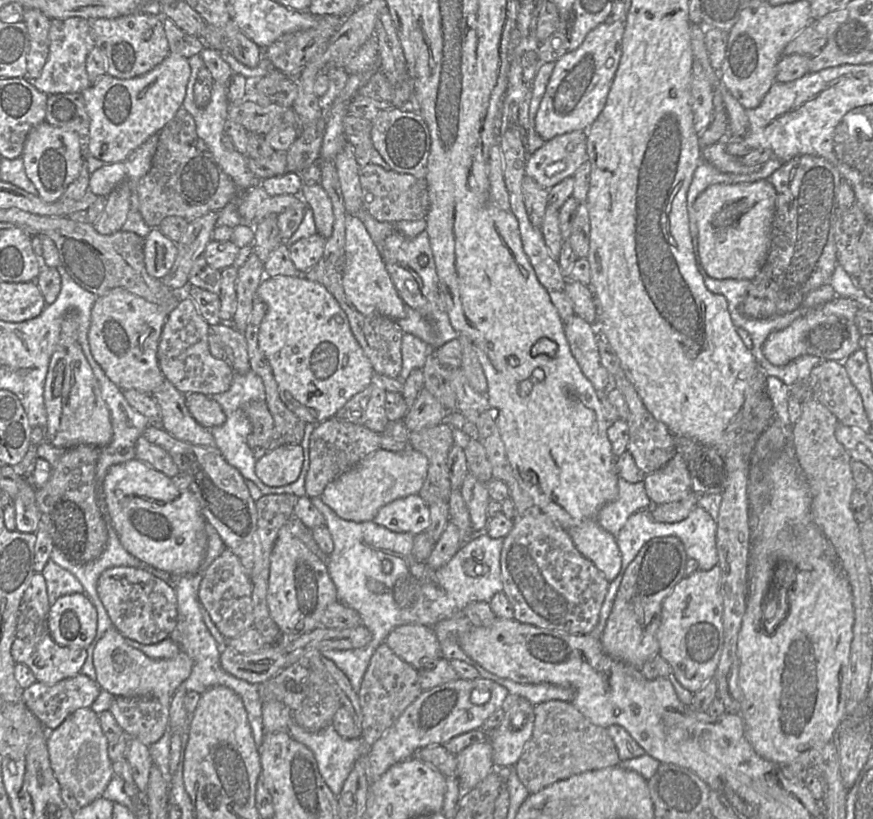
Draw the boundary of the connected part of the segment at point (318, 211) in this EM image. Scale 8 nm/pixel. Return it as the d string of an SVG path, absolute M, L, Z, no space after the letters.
M302 182L300 195L313 211L317 232L325 239L329 238L333 232L334 214L332 202L323 187Z

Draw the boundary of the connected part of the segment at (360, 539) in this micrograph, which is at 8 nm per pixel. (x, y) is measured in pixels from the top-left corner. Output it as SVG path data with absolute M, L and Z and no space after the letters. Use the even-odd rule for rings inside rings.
M319 497L310 499L324 516L325 526L334 542L327 567L339 601L357 611L362 625L371 633L371 640L365 647L320 651L322 656L331 660L347 676L356 693L361 688L373 653L395 627L407 624L434 627L438 622L452 618L455 614L463 614L463 609L468 604L477 601L490 602L496 593L503 591L500 562L503 538L492 538L485 532L477 533L463 544L446 565L434 570L427 562L418 562L413 557L414 535L411 533L393 532L374 521L344 520ZM385 559L392 563L389 573L382 569ZM370 580L384 584L385 592L376 594L370 591Z

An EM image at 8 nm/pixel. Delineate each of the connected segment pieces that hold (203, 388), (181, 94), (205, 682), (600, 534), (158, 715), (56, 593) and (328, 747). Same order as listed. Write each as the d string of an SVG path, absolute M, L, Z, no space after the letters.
M190 297L169 313L164 324L157 351L158 364L165 379L184 397L192 393L212 396L227 391L231 386L234 371L225 359L211 355L208 334L209 326Z
M170 52L160 64L143 75L120 79L106 73L93 82L81 93L90 118L88 153L106 164L124 162L175 116L186 96L190 75L188 59Z
M208 522L205 523L205 531L207 535L207 545L203 562L199 569L192 573L177 577L174 588L177 597L177 625L180 635L180 652L186 653L192 660L191 674L180 687L184 687L187 692L197 692L199 694L216 687L224 686L233 690L242 699L247 712L248 721L252 730L254 742L257 748L263 741L263 718L262 718L262 701L260 699L257 685L250 684L242 679L224 671L220 664L220 654L223 647L218 646L215 639L208 630L201 611L199 601L199 587L210 564L221 555L226 548L222 539L218 535L215 528Z
M596 519L584 520L568 530L576 549L611 582L621 569L621 554L616 537L605 531Z
M153 696L116 697L109 712L129 738L151 746L169 730L171 699Z
M49 559L41 573L46 581L50 606L61 596L84 593L84 588L78 579L69 571L58 566L51 559Z
M292 719L289 725L289 734L312 751L322 779L336 797L340 795L344 782L352 771L355 762L367 754L369 750L362 738L345 739L336 732L333 725L312 733L304 730Z

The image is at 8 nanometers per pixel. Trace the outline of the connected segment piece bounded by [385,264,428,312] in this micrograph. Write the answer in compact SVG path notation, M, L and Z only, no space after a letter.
M385 265L392 281L405 304L419 312L424 311L428 299L423 294L423 280L420 275L408 265Z

